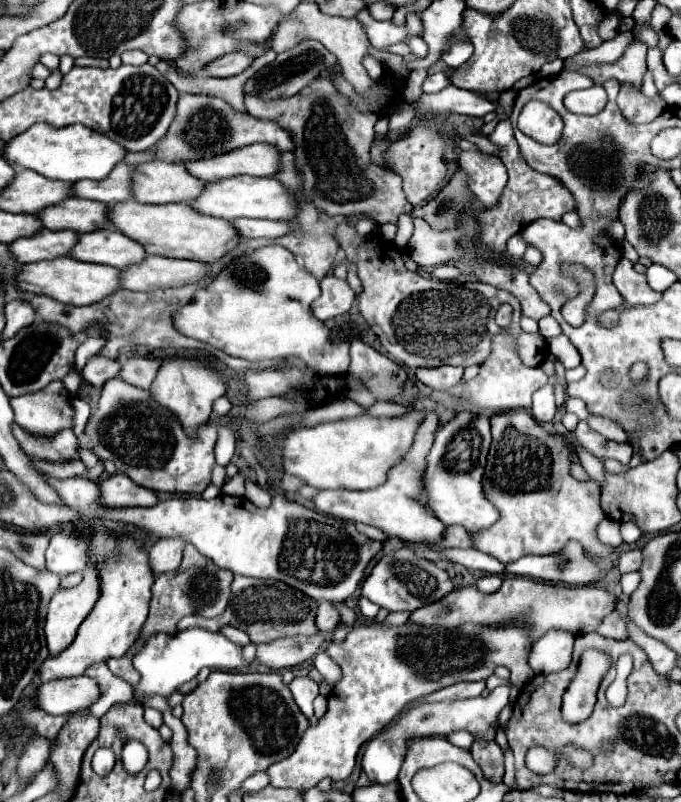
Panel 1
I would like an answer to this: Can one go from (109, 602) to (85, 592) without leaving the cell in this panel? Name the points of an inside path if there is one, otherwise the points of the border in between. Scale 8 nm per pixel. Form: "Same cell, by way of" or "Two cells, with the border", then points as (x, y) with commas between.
Two cells, with the border (70, 645), (77, 635), (79, 626), (85, 621), (85, 618), (89, 617), (91, 610), (93, 610), (97, 600), (100, 598), (101, 563)

